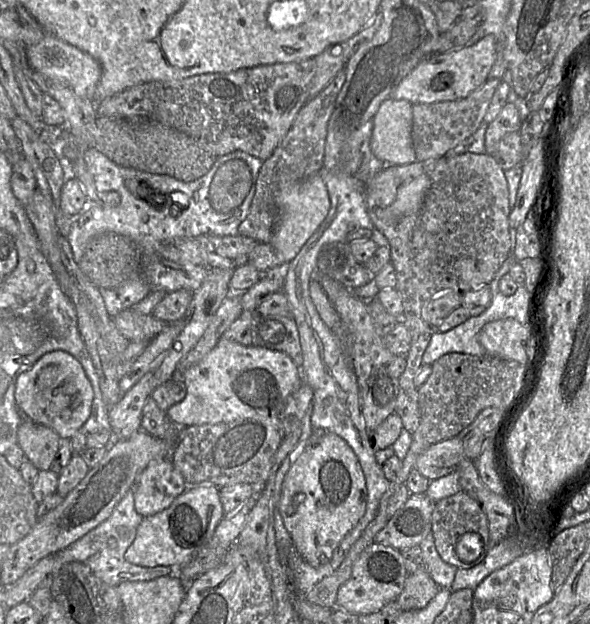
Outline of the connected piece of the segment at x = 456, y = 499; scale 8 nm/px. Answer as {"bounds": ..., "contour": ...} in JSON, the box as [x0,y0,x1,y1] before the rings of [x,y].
{"bounds":[432,490,490,568],"contour":[[[463,490],[435,503],[432,535],[441,559],[457,568],[470,568],[480,563],[490,548],[488,517],[481,505]]]}

